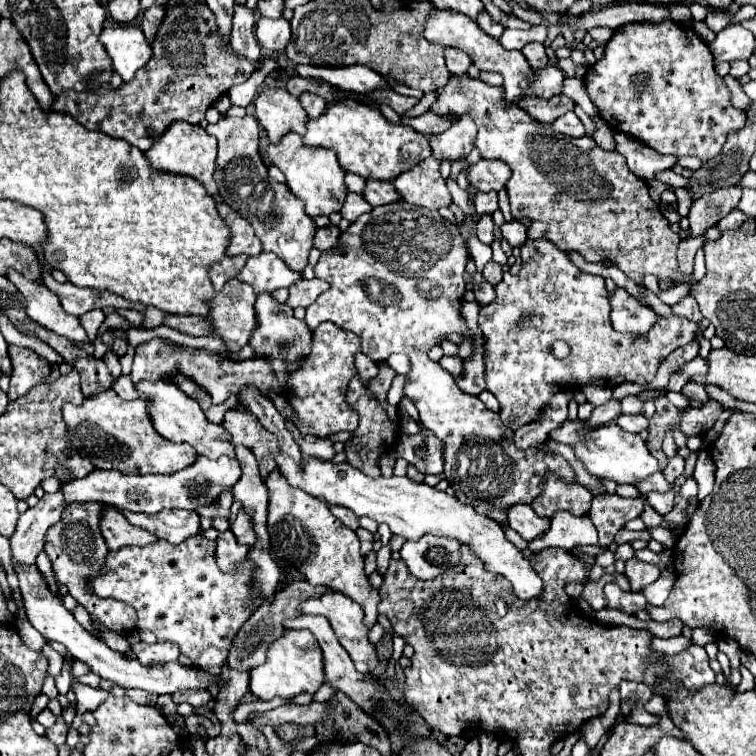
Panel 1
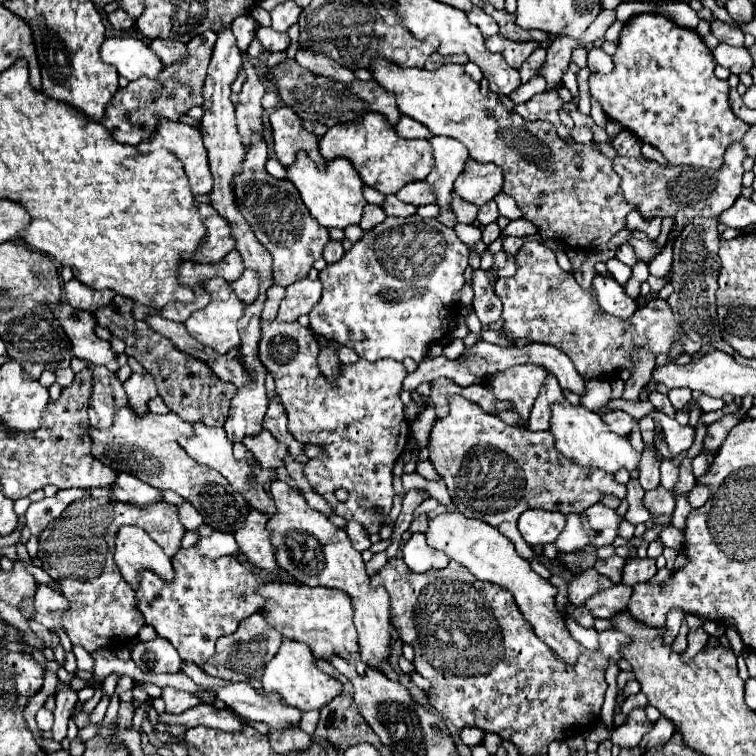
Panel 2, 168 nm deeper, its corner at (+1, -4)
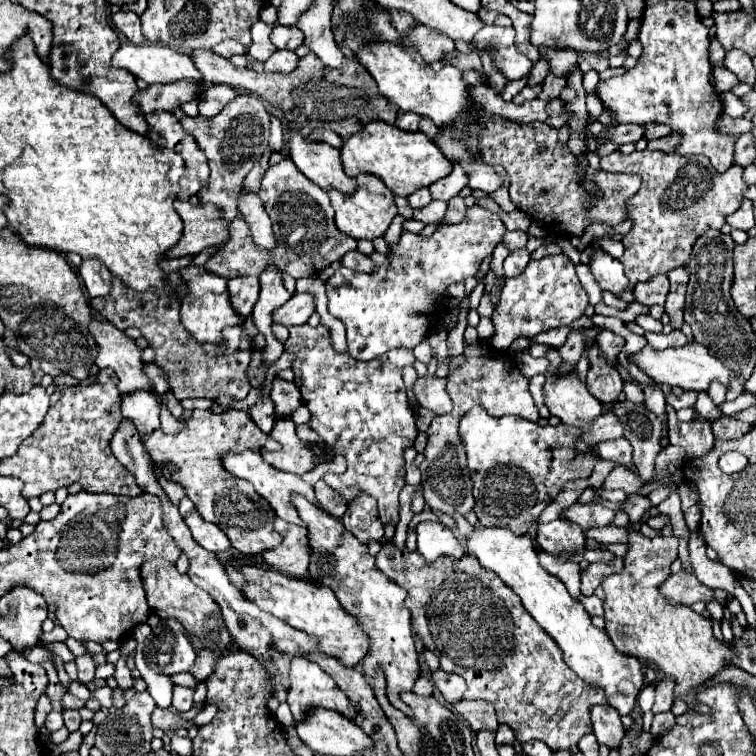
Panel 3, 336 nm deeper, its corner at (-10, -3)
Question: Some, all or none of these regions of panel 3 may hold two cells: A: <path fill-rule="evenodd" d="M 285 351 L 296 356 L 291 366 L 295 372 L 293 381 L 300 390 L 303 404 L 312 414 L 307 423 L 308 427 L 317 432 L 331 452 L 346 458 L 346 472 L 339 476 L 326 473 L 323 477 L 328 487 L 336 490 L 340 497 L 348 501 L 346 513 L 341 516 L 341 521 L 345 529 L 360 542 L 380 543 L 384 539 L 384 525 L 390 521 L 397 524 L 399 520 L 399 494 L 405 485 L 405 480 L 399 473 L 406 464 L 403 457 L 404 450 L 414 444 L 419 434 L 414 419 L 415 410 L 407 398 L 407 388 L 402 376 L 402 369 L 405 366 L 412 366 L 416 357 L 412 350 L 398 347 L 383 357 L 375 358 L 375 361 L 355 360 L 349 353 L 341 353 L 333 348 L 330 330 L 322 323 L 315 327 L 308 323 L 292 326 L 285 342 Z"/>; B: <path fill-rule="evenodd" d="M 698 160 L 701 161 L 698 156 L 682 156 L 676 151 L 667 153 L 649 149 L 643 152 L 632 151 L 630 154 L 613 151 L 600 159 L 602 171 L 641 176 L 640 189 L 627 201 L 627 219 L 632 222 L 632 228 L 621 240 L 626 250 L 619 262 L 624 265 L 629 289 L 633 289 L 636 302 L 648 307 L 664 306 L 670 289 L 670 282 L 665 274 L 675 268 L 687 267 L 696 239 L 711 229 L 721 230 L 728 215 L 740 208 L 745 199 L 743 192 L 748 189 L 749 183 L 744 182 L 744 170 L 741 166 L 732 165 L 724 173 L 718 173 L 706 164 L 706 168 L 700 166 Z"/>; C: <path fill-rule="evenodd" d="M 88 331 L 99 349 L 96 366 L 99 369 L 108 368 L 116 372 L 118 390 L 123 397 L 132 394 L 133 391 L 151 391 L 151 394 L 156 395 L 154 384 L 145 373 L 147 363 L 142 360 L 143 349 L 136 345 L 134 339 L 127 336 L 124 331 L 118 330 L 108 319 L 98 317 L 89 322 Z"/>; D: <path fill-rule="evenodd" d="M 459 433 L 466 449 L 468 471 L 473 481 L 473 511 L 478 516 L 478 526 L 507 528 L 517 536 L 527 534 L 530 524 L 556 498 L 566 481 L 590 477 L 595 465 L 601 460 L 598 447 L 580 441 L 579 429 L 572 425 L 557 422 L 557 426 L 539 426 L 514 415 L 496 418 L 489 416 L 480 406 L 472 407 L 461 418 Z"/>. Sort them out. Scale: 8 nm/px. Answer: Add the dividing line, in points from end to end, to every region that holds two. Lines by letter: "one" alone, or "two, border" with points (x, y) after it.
A: two, border (348, 503), (359, 492), (364, 491), (368, 493), (376, 501), (379, 518), (384, 524)
B: two, border (664, 274), (655, 275), (647, 281), (639, 281), (633, 289)
C: one
D: one

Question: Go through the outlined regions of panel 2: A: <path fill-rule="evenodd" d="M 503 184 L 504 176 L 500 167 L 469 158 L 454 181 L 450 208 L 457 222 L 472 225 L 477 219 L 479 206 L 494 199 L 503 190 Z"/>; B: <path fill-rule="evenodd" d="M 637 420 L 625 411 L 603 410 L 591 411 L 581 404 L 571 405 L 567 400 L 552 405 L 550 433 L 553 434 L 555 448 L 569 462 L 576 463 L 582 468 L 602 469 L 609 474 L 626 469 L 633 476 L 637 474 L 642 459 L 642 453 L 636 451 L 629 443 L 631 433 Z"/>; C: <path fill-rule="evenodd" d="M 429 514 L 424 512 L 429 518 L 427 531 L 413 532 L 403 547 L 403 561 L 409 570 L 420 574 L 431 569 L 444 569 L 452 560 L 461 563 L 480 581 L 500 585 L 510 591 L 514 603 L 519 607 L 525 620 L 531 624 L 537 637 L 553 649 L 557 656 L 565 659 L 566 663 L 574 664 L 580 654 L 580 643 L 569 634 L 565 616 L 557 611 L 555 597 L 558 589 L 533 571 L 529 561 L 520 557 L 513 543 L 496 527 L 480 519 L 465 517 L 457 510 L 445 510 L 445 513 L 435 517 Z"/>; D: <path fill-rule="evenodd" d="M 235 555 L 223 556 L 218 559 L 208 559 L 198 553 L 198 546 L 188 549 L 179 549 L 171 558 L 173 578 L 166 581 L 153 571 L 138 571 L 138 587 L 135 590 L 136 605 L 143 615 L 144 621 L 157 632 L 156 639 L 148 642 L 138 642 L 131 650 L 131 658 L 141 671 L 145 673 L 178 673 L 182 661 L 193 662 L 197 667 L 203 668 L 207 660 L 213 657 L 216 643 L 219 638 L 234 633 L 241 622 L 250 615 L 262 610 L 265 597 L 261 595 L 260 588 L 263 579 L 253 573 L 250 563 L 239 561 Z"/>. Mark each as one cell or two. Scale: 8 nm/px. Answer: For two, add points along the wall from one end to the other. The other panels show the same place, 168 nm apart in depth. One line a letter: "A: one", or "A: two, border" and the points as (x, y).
A: two, border (454, 192), (466, 200), (478, 206)
B: two, border (601, 412), (602, 420), (611, 430), (616, 434), (627, 437)
C: two, border (424, 533), (426, 542), (430, 546), (442, 550), (450, 559)
D: two, border (157, 636), (164, 638), (175, 649), (182, 660)

